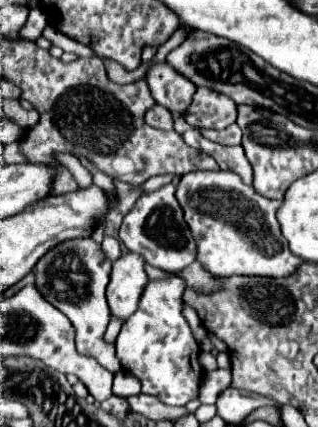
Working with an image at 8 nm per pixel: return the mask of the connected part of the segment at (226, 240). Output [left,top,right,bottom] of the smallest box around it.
[175,172,301,278]

